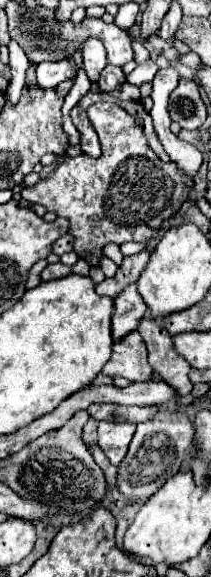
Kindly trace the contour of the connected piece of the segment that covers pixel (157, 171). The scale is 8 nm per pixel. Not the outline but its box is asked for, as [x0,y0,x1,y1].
[22,102,192,266]

